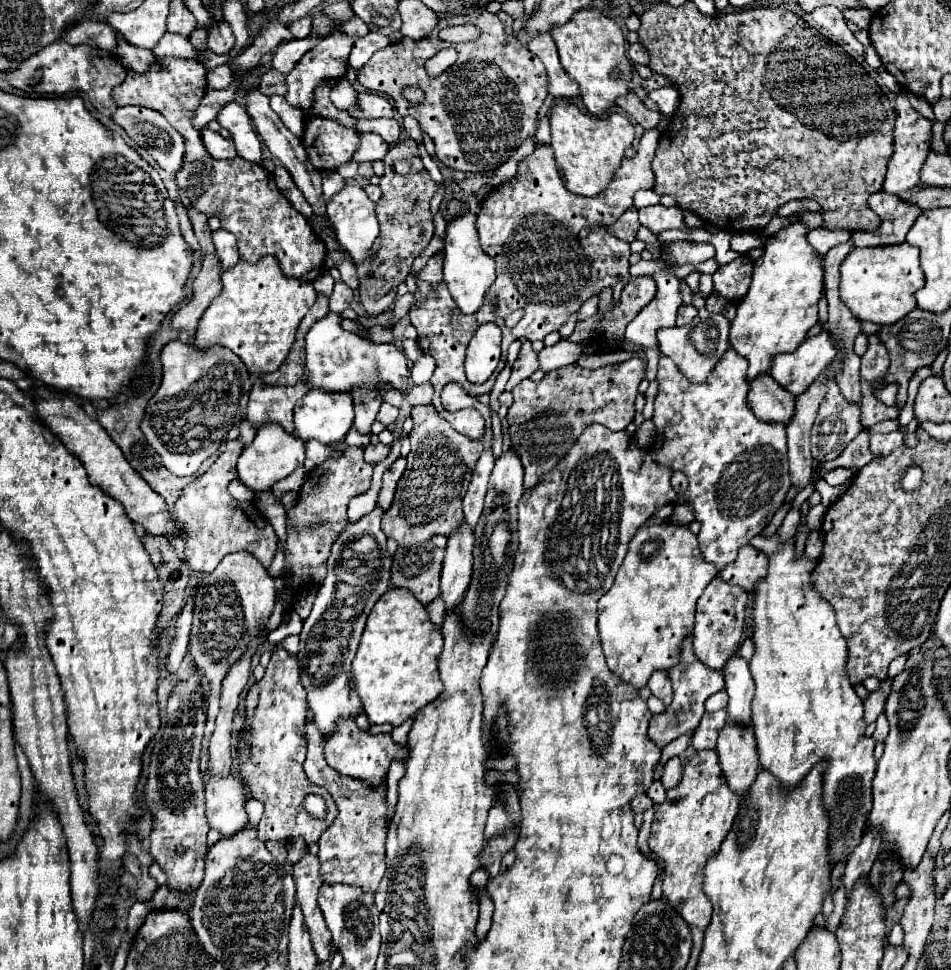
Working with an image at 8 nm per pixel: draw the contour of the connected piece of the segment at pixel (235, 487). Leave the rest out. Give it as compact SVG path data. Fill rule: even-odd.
M234 480L234 482L230 484L230 494L232 494L234 498L238 498L238 502L244 502L246 498L254 498L254 492L252 492L250 488L242 486L240 480Z

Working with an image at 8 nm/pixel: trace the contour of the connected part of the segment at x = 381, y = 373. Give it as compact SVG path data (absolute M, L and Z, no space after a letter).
M328 312L324 318L314 322L314 326L306 334L306 368L312 372L310 388L324 388L324 390L370 390L382 388L392 384L398 390L408 388L410 370L408 360L402 350L394 344L372 344L358 334L346 332L340 326L340 314Z

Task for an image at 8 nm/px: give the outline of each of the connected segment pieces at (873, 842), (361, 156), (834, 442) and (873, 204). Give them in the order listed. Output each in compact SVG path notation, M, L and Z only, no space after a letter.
M868 828L860 840L860 844L854 848L854 854L850 854L846 872L844 872L844 884L846 884L846 894L852 892L852 886L858 878L868 876L878 852L882 846L882 836L880 830Z
M362 134L360 136L360 144L358 150L354 152L354 160L356 162L374 162L374 160L382 160L388 152L390 144L386 140L382 140L378 134Z
M830 380L828 394L822 400L812 430L814 460L828 462L838 458L860 432L860 406L850 406L850 402L842 398L838 384Z
M886 192L872 194L868 204L878 214L880 226L872 232L862 232L862 230L852 232L852 240L858 248L888 246L888 244L904 242L908 230L912 228L912 224L920 214L918 206L910 206L898 196L886 194Z

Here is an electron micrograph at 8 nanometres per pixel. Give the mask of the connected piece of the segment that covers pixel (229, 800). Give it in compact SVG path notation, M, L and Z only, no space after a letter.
M214 776L206 782L206 818L222 836L236 834L248 824L244 804L244 782L238 776Z

